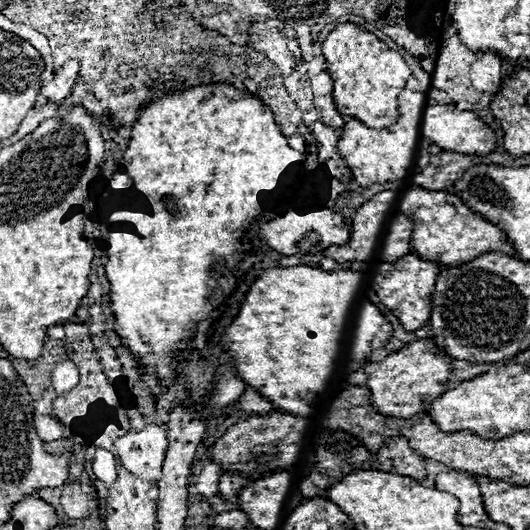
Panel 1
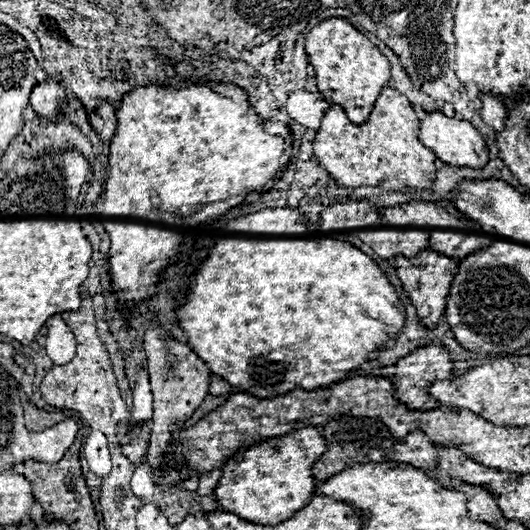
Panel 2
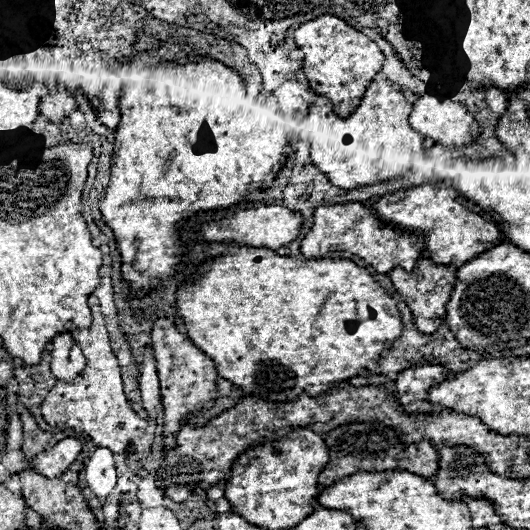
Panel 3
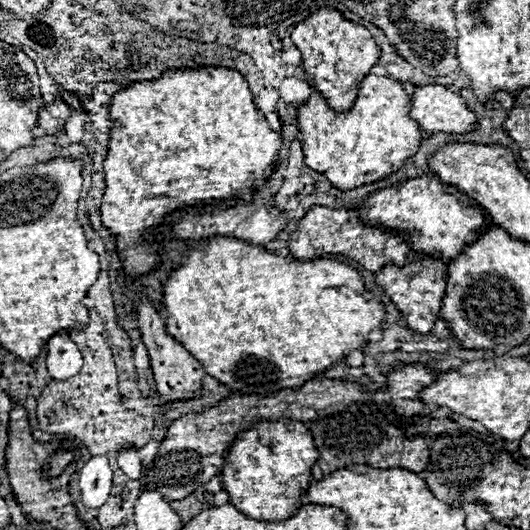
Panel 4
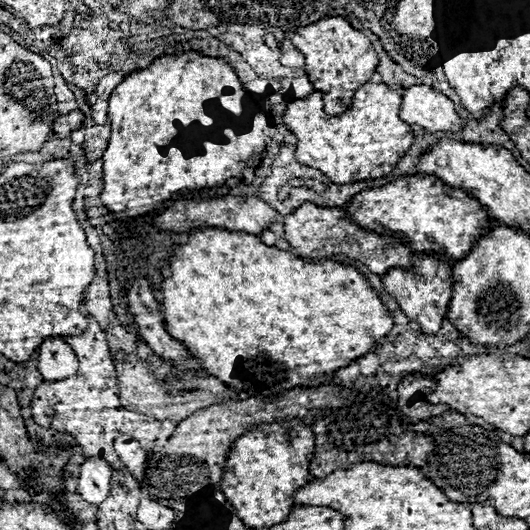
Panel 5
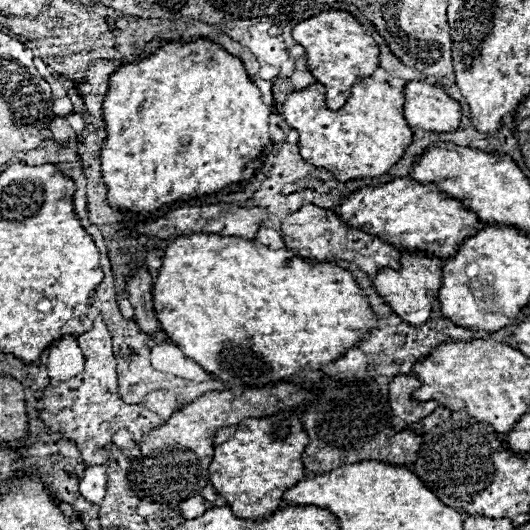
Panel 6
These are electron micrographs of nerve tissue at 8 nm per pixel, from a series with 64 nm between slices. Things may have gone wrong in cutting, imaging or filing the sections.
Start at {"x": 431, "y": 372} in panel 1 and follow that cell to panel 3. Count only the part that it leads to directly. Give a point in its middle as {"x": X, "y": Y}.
{"x": 413, "y": 387}

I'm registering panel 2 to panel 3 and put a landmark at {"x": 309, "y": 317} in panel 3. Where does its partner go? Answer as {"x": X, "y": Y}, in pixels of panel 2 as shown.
{"x": 302, "y": 300}

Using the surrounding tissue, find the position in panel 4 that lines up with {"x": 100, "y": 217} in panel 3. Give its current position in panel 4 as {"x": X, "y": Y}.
{"x": 95, "y": 220}

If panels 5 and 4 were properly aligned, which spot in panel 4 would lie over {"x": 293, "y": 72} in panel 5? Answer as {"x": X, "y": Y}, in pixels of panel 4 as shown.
{"x": 292, "y": 69}

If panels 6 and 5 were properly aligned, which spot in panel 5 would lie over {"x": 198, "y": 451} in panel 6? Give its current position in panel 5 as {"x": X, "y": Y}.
{"x": 207, "y": 458}

